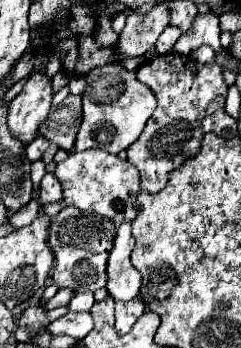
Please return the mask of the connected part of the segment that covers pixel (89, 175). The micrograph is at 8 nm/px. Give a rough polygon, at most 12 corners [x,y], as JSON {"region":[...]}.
{"region":[[103,150],[57,164],[65,204],[135,220],[137,168]]}

